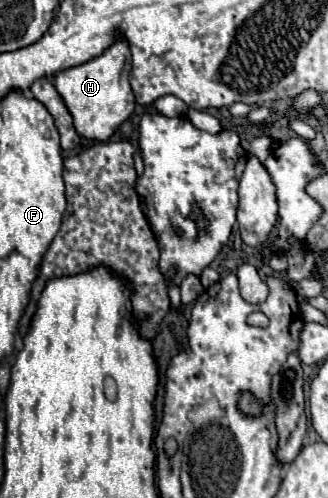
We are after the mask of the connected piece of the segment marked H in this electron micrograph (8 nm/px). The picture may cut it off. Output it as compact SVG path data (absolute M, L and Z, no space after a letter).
M115 32L113 44L99 56L91 58L85 64L61 70L53 84L61 98L65 100L65 106L69 108L75 130L89 138L89 140L107 140L133 112L135 98L129 86L129 72L131 72L131 52L129 44L123 38L121 32Z

